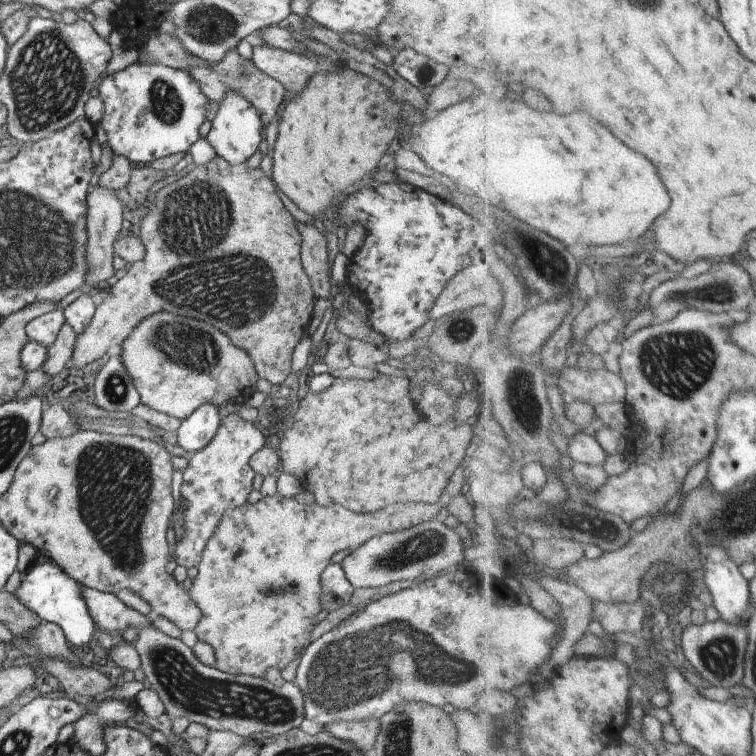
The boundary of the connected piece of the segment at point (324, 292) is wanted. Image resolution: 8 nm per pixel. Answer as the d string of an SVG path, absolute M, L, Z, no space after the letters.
M295 222L300 236L300 261L307 275L315 299L331 296L333 286L329 284L329 267L325 240L320 227L315 223Z

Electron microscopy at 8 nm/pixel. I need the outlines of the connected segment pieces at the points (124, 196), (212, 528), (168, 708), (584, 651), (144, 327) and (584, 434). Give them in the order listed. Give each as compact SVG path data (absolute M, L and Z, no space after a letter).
M150 166L130 168L128 185L123 189L115 189L114 195L122 203L123 209L137 209L143 212L146 208L147 201L145 198L147 198L149 188L151 188L157 180L165 177L165 175L165 172L156 171Z
M230 413L220 420L215 437L211 437L203 448L189 455L188 467L182 472L179 490L181 499L184 500L184 536L179 541L175 541L174 559L177 565L186 569L192 566L197 567L207 541L220 526L221 517L228 508L234 509L245 504L247 494L252 490L251 479L254 476L248 462L251 455L265 444L265 435L265 427L262 421L244 422L237 414Z
M81 587L80 595L96 630L116 639L117 633L122 633L125 628L135 630L135 637L129 644L138 657L150 690L157 694L163 704L164 713L160 722L163 728L177 717L189 723L201 724L209 731L229 730L237 736L249 736L255 732L278 735L301 724L304 718L304 698L294 682L284 680L280 685L274 685L263 677L230 675L214 666L205 666L178 638L159 630L148 619L148 615L125 606L113 593Z
M607 631L601 634L583 632L573 645L573 656L580 659L604 659L613 657L619 648L617 634Z
M156 313L145 317L119 345L119 352L135 390L140 394L140 403L179 421L203 403L217 406L231 402L241 405L253 394L258 379L248 352L229 342L223 332L209 324L205 326L203 322L171 313Z
M586 429L579 430L579 434L570 435L567 455L573 462L598 467L605 466L607 458L609 458L607 451L603 450L603 446L595 440L595 436L589 434Z

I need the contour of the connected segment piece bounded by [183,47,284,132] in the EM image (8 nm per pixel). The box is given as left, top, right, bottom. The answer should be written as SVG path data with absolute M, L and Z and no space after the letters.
M236 47L230 48L230 51L227 55L224 56L223 59L220 60L219 64L215 66L215 68L211 69L209 66L201 65L195 67L188 67L187 70L188 75L197 81L199 88L202 90L202 93L208 98L208 100L212 100L213 102L220 103L226 93L232 91L233 93L237 93L241 95L243 99L249 103L255 111L259 114L259 120L263 126L263 132L266 127L271 124L271 120L273 120L273 116L275 116L277 106L281 102L281 96L283 96L283 85L279 84L276 80L269 78L263 72L259 71L251 62L251 59L244 59L238 52Z

